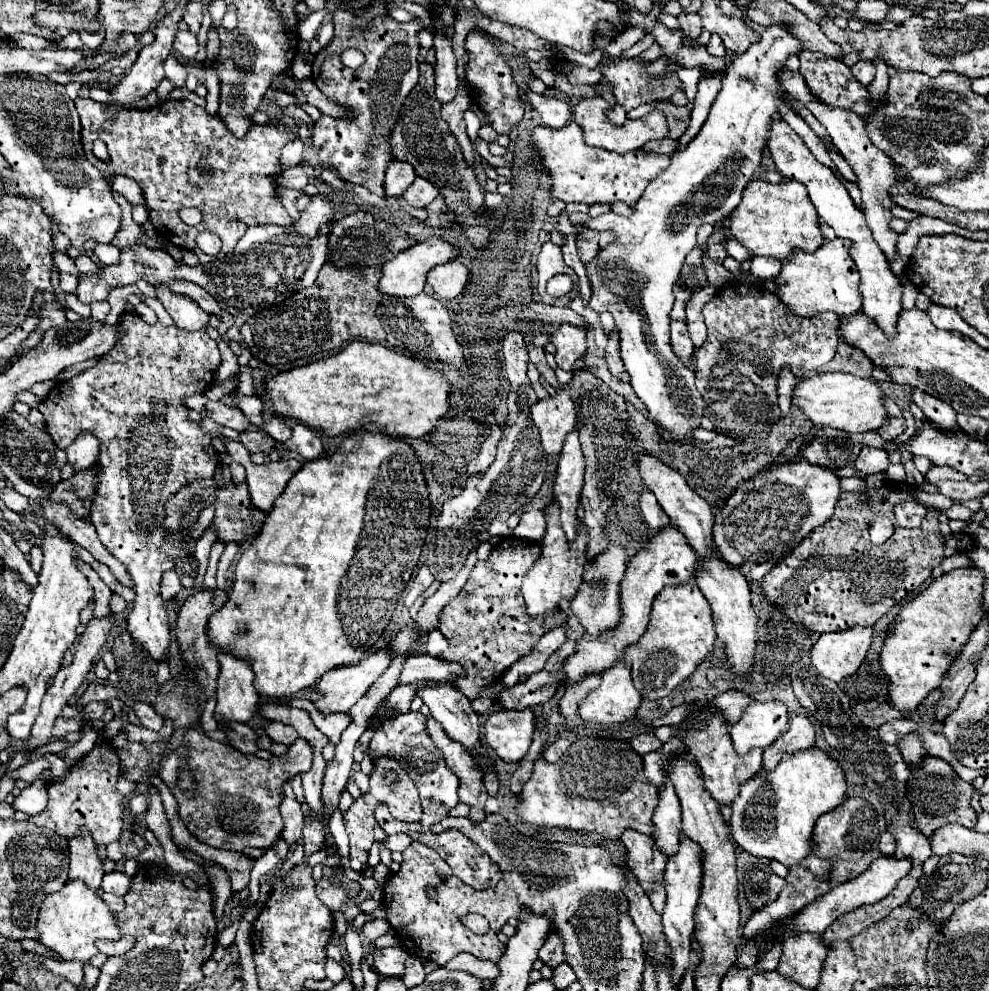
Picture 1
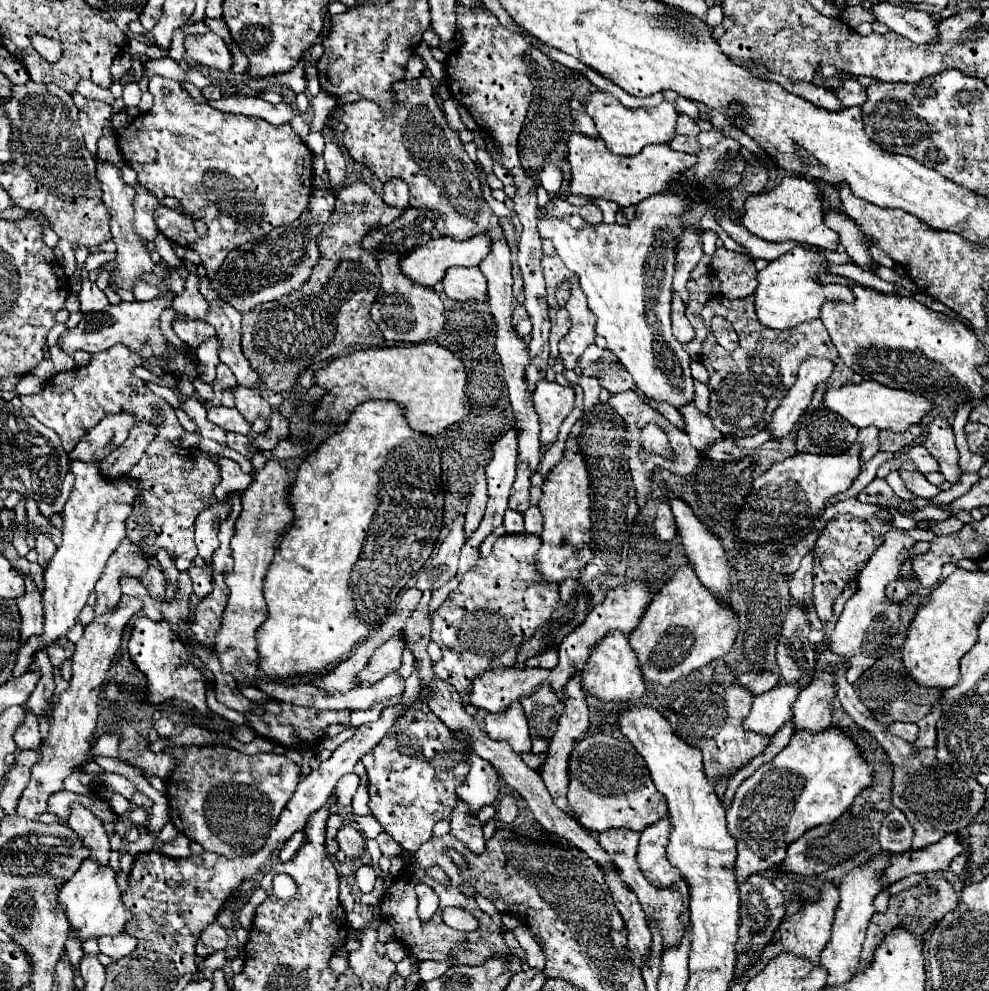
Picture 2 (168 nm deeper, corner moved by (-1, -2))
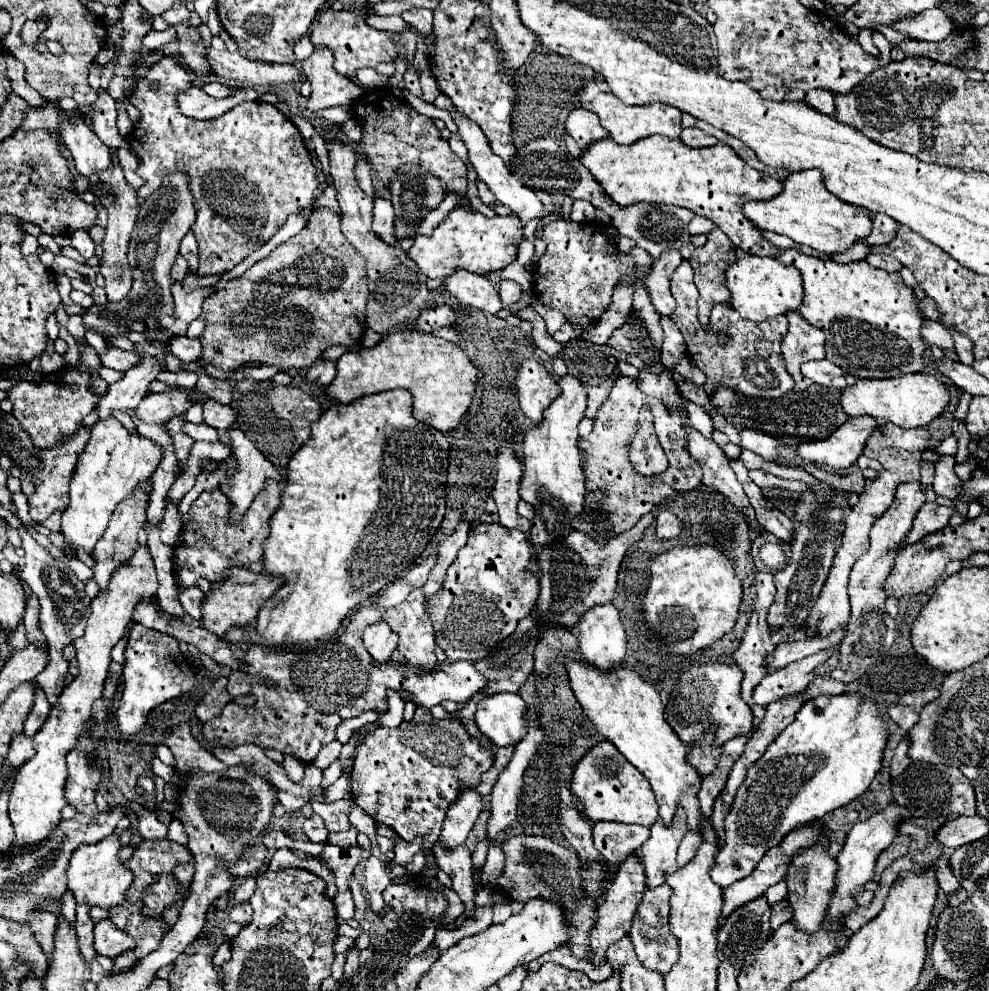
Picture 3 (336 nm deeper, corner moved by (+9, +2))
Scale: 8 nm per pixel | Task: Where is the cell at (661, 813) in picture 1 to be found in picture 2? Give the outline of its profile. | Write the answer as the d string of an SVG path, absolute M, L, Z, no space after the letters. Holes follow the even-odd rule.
M663 818L643 830L639 840L639 870L643 870L643 876L655 888L669 888L675 878L681 878L679 870L675 870L665 856L669 832L671 822L669 818Z

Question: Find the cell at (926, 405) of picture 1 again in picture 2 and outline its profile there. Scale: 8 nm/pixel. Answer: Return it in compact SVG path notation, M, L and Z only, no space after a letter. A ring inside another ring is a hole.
M937 416L929 424L929 434L923 444L929 454L939 462L939 472L945 476L949 484L957 484L961 478L959 470L959 452L955 448L955 436L953 428L943 416Z

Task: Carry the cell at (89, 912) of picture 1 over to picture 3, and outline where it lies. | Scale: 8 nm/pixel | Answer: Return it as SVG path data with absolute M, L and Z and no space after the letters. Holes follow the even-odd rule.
M109 836L109 838L103 838L97 844L79 846L73 852L71 862L69 862L69 868L67 868L67 888L73 894L77 906L87 906L87 908L99 906L103 910L111 910L111 908L123 904L125 892L131 886L133 876L117 860L119 848L121 848L119 838L117 836Z

